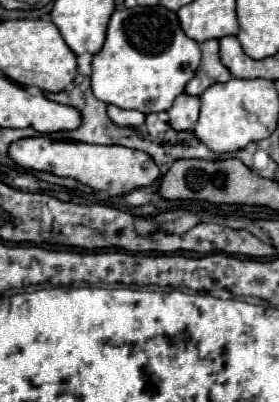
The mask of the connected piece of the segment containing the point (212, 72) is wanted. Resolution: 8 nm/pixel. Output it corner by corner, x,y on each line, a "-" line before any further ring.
216,39
204,41
200,45
200,49
202,49
202,63
200,63
200,69
196,71
194,79
186,85
186,93
188,95
200,95
210,85
226,83
228,79
232,79
232,73
220,63
218,41

